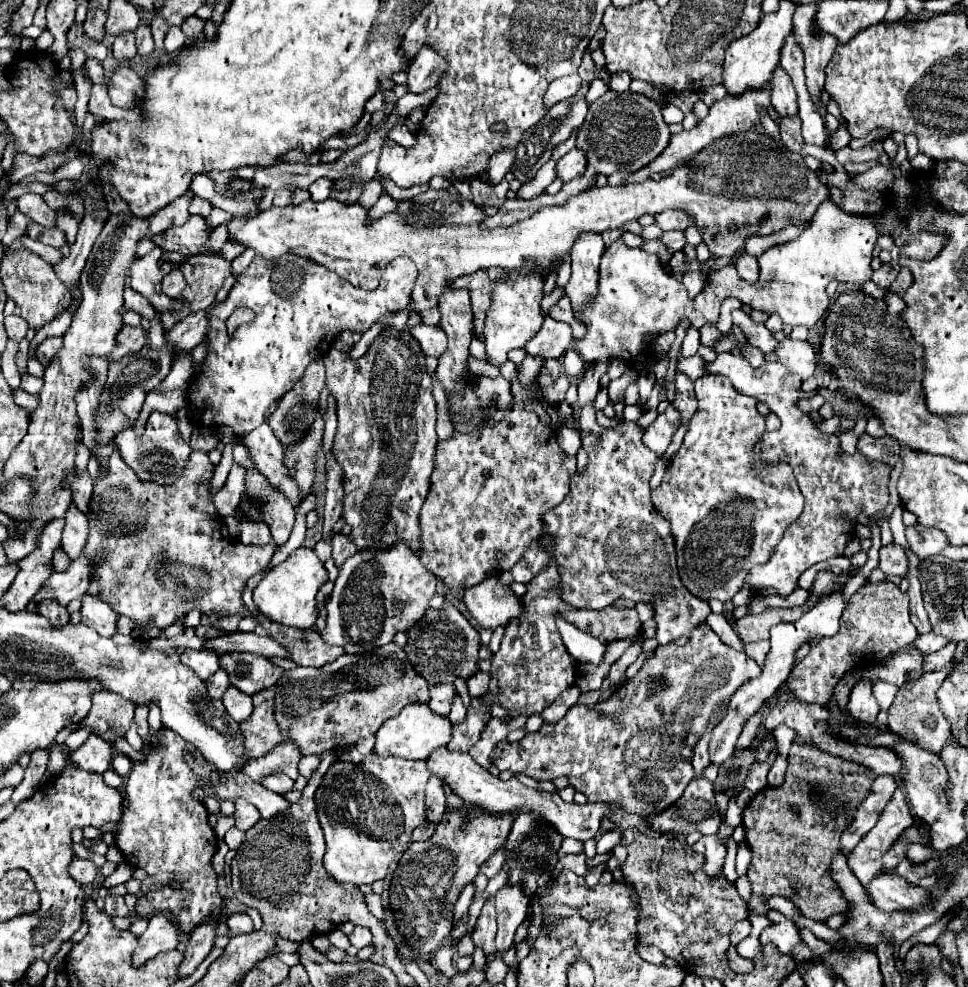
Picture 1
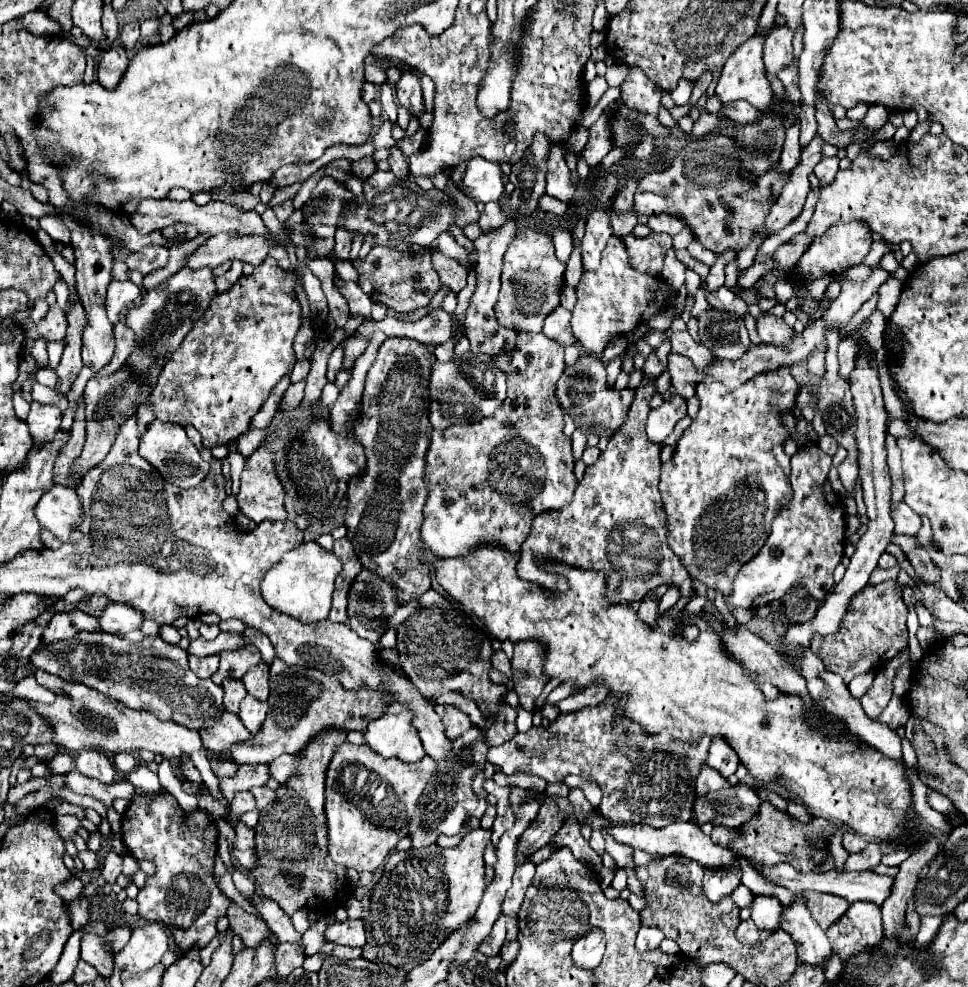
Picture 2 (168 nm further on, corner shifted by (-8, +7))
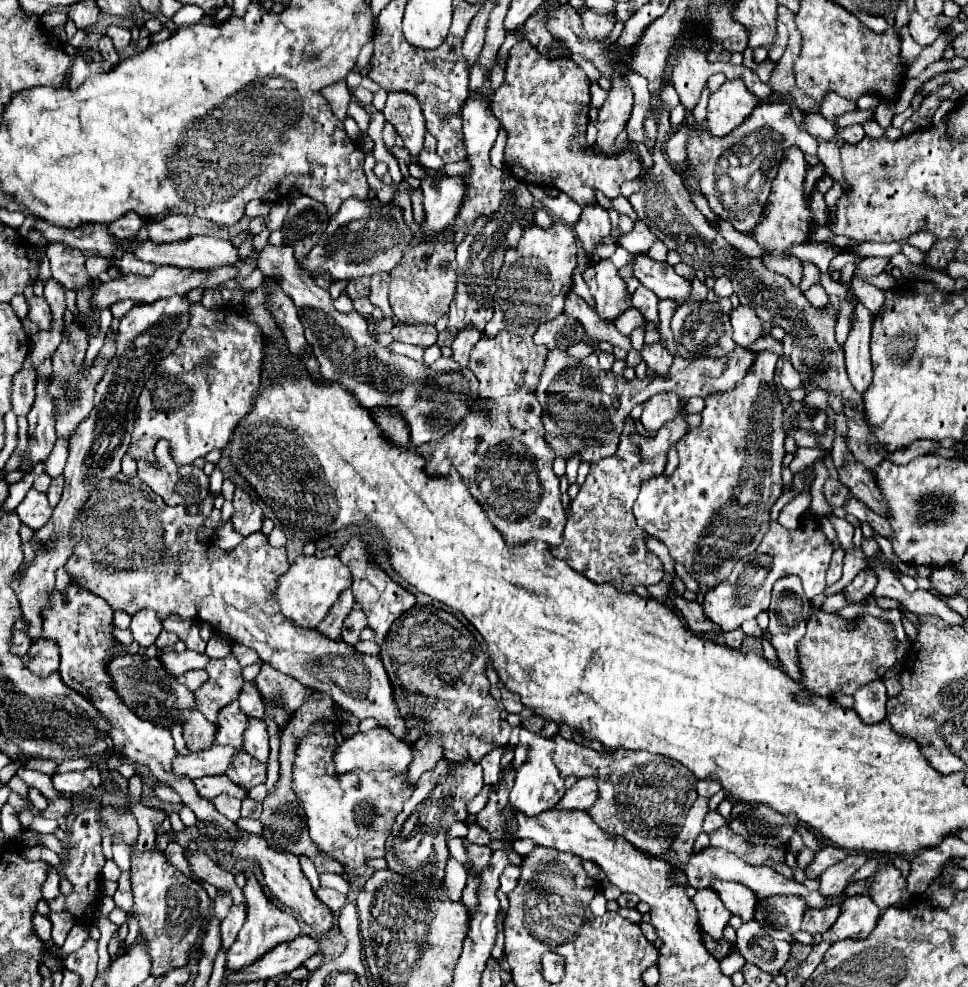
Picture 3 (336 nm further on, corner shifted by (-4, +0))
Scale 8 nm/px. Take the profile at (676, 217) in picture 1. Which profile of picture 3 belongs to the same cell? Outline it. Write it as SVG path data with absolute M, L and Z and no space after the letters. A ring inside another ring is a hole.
M636 221L634 229L630 233L624 233L620 237L620 247L624 247L628 253L648 253L648 249L654 245L656 235L646 227L644 221Z

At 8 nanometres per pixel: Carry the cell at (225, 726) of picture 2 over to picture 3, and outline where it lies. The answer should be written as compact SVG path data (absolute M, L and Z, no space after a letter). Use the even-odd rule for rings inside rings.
M190 709L188 717L182 721L184 739L188 743L190 751L202 751L212 745L212 739L216 735L216 727L204 719L204 715L198 709Z

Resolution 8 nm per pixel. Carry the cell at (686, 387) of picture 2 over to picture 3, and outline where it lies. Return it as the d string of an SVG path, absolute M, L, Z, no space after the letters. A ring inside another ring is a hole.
M652 343L652 345L644 345L644 349L640 351L642 361L654 369L658 375L666 375L668 367L672 365L672 355L660 345L660 343Z

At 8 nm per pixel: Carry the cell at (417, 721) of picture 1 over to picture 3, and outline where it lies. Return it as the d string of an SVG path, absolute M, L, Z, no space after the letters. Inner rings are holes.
M376 727L366 733L356 733L350 739L344 739L342 745L334 751L334 771L336 773L352 773L352 771L394 771L394 773L406 773L408 765L412 761L410 745L402 743L398 737L394 737L388 729Z

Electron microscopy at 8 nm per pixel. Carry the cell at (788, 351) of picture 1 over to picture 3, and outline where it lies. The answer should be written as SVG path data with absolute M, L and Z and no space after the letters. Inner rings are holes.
M736 307L730 311L730 323L732 323L732 339L740 345L740 347L746 347L750 345L752 341L760 339L764 329L762 329L762 321L756 317L754 309L750 307Z

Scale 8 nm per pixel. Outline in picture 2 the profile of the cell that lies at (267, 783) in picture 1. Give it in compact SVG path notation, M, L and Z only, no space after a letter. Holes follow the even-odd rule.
M242 764L234 777L220 780L224 797L231 802L237 792L248 791L252 786L266 786L270 780L268 764Z

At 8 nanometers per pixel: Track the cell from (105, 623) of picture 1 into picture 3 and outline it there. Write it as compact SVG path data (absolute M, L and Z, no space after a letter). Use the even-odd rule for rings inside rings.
M138 611L132 617L132 635L134 641L138 641L142 647L150 647L156 637L162 633L162 623L156 619L156 611Z

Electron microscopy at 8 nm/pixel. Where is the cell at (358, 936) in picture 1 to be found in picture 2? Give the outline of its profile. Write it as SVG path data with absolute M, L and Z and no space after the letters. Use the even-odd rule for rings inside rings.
M344 920L344 922L334 922L326 930L326 940L344 944L344 946L364 946L368 938L368 928L364 920Z

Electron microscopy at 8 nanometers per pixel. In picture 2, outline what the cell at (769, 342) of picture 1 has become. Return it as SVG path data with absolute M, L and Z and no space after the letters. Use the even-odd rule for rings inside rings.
M722 286L722 288L718 288L716 292L708 294L708 302L710 302L714 308L732 312L732 314L736 314L736 316L740 316L740 318L744 318L744 316L746 316L746 310L748 310L748 304L746 304L740 296L736 296L734 292L730 292L726 286Z

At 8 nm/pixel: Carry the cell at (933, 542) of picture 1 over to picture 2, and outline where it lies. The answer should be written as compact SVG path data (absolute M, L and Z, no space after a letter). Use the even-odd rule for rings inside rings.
M906 504L892 506L892 518L896 522L896 534L918 534L918 530L922 528L920 516L912 512L912 508L908 508Z

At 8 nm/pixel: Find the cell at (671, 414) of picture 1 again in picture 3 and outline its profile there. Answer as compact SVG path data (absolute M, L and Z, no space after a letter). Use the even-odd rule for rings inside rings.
M672 391L658 393L644 403L640 421L646 431L658 431L666 421L674 419L676 413L678 413L678 395Z

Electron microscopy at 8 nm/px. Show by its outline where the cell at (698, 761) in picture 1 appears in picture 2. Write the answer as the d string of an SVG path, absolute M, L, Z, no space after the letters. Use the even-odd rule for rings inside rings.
M704 762L702 768L700 768L700 774L696 778L696 794L704 796L708 792L714 792L714 790L724 788L724 784L726 784L726 780L714 768L708 768L706 762Z

